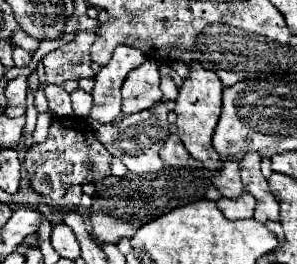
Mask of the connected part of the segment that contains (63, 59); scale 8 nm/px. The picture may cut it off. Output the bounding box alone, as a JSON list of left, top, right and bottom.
[43,31,95,85]

